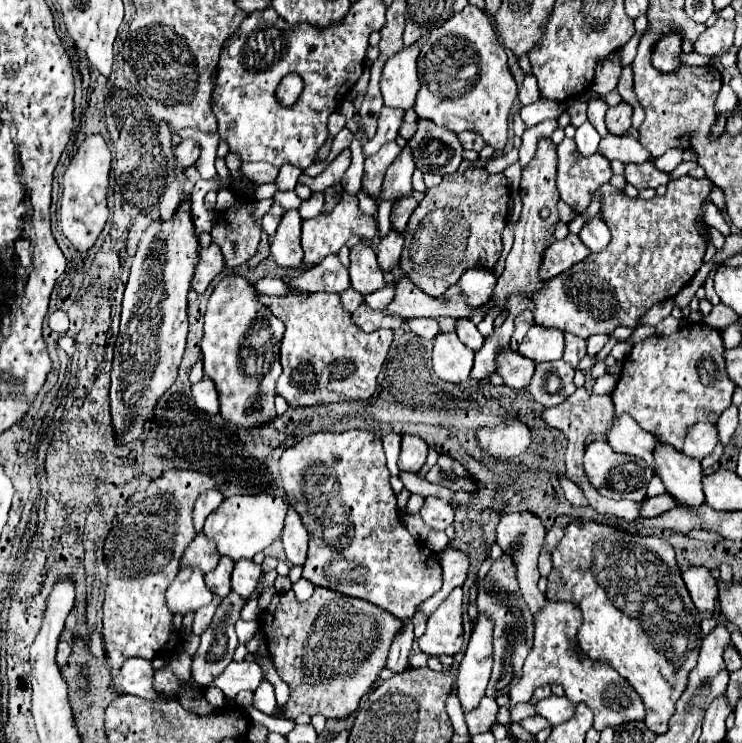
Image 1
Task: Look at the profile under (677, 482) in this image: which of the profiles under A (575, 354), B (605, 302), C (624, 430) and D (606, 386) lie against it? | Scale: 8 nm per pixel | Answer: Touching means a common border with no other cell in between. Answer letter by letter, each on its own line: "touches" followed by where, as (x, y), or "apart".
A: apart
B: apart
C: touches (652, 454)
D: apart

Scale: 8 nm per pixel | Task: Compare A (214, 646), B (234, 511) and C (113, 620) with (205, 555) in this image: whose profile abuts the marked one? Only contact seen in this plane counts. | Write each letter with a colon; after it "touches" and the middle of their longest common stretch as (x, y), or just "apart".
A: apart
B: touches (212, 541)
C: touches (184, 550)

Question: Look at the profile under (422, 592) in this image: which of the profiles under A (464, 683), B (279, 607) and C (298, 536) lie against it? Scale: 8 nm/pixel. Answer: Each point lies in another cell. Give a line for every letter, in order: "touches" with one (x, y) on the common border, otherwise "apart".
A: apart
B: touches (360, 598)
C: touches (305, 530)

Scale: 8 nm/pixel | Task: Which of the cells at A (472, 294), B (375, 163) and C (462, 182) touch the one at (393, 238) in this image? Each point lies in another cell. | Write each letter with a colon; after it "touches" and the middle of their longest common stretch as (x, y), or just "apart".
A: apart
B: apart
C: touches (402, 249)

